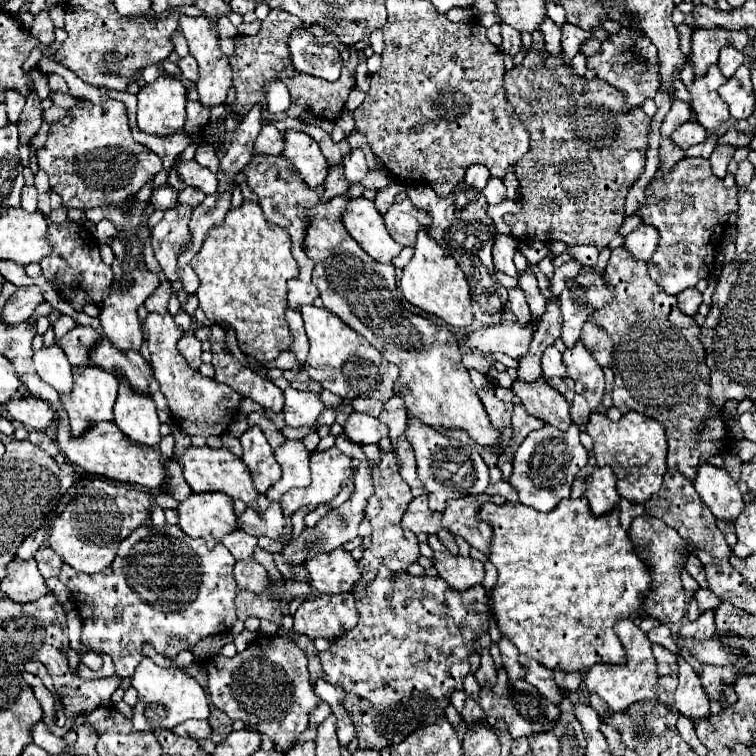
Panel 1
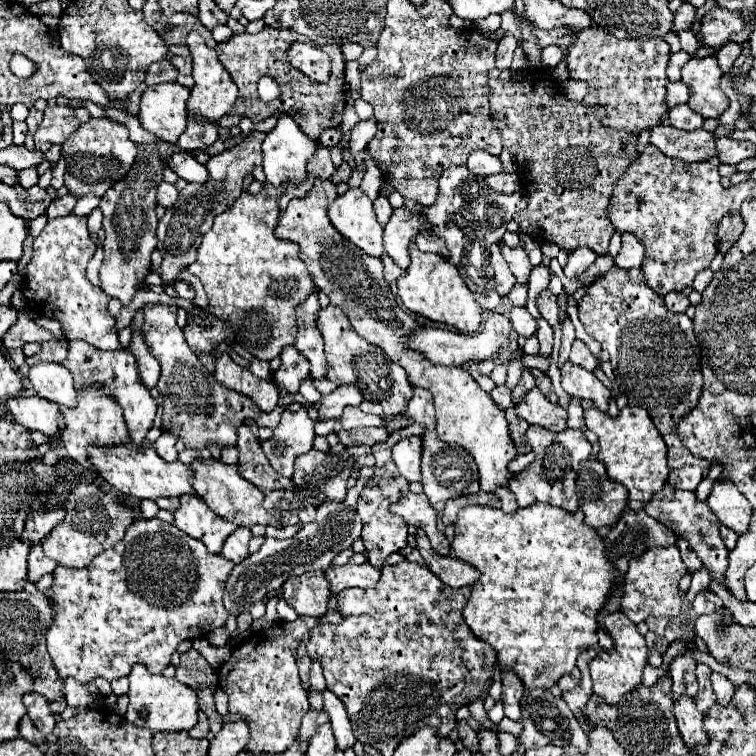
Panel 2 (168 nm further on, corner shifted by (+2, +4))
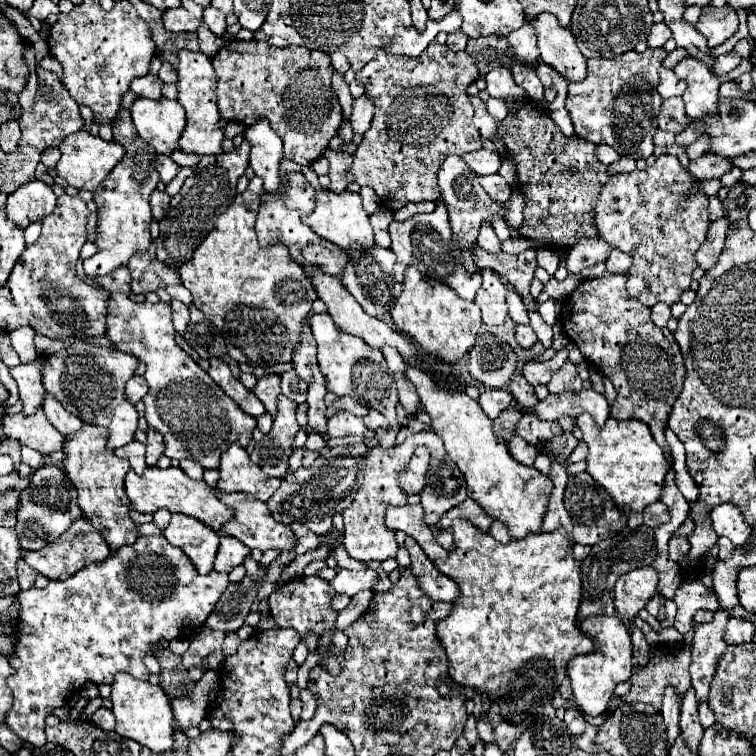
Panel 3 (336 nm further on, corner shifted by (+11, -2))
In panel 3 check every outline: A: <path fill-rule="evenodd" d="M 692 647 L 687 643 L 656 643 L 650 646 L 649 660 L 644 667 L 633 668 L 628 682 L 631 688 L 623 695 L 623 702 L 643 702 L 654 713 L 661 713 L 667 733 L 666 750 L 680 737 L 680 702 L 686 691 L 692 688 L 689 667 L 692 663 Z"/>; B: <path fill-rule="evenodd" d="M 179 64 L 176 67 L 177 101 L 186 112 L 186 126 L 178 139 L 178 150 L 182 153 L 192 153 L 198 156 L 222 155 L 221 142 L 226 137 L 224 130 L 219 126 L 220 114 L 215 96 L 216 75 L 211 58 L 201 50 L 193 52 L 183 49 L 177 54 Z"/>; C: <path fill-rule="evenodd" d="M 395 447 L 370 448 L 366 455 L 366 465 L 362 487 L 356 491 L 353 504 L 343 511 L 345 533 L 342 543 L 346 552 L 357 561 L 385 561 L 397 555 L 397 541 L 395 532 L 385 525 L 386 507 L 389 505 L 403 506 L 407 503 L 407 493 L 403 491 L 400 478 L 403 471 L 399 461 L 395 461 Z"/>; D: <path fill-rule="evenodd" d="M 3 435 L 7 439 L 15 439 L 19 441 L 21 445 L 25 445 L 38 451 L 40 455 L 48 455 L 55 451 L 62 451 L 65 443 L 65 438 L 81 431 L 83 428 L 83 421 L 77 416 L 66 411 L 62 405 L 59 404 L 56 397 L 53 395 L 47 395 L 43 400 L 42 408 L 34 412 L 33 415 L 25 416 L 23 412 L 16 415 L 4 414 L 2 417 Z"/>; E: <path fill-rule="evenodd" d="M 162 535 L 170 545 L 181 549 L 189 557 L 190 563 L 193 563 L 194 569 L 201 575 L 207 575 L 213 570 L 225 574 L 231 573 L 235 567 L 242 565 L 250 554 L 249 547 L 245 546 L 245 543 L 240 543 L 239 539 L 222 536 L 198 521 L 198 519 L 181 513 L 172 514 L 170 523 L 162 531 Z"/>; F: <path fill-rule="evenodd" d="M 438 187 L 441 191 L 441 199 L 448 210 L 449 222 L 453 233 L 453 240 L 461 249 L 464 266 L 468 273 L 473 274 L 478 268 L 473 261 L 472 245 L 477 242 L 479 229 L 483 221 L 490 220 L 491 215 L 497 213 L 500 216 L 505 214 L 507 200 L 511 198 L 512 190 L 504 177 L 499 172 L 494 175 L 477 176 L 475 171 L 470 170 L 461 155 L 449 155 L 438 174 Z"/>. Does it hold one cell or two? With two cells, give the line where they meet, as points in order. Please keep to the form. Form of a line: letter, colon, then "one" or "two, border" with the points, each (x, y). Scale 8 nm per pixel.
A: two, border (679, 702), (676, 690), (672, 686), (668, 686), (661, 699), (660, 712)
B: one
C: one
D: two, border (42, 408), (46, 419), (64, 438)
E: two, border (221, 535), (213, 561), (214, 569)
F: two, border (478, 176), (477, 180), (482, 188), (494, 200), (503, 204)

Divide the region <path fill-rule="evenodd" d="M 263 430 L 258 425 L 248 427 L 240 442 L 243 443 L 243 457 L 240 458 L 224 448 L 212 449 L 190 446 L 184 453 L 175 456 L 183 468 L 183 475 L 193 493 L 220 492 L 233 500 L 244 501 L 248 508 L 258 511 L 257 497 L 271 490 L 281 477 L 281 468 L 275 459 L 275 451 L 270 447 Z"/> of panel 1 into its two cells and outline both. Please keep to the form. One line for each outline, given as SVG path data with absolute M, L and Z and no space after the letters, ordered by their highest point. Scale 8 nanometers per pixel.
M258 425L250 426L240 437L240 442L243 443L242 458L250 470L256 492L265 495L280 480L281 468L262 431Z
M207 445L203 447L190 446L184 453L175 456L183 468L183 475L193 493L220 492L225 493L233 500L244 501L248 508L258 511L256 502L259 493L256 492L252 476L243 458L226 451L224 448L212 449Z

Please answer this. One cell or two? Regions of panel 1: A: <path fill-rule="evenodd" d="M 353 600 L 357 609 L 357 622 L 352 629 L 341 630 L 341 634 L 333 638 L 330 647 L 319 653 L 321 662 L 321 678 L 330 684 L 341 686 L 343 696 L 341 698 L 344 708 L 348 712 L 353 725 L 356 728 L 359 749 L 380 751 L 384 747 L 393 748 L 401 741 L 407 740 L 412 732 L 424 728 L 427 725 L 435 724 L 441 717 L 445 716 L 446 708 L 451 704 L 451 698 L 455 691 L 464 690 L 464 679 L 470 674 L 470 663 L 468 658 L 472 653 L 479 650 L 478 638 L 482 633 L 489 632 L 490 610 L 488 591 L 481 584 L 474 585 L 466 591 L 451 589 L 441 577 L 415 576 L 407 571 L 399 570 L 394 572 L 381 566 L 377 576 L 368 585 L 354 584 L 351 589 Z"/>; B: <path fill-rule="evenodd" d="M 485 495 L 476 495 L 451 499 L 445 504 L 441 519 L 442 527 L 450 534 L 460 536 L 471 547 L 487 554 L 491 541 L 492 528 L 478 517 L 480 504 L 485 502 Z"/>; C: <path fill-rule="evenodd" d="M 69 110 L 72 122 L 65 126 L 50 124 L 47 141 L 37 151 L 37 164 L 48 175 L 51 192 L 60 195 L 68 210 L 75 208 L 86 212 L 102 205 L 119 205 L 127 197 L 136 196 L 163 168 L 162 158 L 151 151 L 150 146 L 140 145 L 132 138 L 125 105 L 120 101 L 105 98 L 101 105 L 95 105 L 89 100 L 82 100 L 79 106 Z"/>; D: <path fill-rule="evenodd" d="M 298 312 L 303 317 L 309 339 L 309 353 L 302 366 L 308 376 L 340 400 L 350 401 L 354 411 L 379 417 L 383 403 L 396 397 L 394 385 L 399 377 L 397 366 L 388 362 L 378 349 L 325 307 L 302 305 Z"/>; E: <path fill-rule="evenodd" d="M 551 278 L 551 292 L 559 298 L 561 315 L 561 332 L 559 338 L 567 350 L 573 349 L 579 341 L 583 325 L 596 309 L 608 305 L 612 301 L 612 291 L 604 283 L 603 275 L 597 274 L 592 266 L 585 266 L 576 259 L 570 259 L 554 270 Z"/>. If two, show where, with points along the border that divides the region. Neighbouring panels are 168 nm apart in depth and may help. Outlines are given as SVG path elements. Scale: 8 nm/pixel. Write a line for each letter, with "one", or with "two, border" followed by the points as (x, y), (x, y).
A: one
B: one
C: one
D: two, border (350, 401), (356, 397), (373, 397), (382, 404)
E: two, border (584, 265), (582, 270), (557, 296)

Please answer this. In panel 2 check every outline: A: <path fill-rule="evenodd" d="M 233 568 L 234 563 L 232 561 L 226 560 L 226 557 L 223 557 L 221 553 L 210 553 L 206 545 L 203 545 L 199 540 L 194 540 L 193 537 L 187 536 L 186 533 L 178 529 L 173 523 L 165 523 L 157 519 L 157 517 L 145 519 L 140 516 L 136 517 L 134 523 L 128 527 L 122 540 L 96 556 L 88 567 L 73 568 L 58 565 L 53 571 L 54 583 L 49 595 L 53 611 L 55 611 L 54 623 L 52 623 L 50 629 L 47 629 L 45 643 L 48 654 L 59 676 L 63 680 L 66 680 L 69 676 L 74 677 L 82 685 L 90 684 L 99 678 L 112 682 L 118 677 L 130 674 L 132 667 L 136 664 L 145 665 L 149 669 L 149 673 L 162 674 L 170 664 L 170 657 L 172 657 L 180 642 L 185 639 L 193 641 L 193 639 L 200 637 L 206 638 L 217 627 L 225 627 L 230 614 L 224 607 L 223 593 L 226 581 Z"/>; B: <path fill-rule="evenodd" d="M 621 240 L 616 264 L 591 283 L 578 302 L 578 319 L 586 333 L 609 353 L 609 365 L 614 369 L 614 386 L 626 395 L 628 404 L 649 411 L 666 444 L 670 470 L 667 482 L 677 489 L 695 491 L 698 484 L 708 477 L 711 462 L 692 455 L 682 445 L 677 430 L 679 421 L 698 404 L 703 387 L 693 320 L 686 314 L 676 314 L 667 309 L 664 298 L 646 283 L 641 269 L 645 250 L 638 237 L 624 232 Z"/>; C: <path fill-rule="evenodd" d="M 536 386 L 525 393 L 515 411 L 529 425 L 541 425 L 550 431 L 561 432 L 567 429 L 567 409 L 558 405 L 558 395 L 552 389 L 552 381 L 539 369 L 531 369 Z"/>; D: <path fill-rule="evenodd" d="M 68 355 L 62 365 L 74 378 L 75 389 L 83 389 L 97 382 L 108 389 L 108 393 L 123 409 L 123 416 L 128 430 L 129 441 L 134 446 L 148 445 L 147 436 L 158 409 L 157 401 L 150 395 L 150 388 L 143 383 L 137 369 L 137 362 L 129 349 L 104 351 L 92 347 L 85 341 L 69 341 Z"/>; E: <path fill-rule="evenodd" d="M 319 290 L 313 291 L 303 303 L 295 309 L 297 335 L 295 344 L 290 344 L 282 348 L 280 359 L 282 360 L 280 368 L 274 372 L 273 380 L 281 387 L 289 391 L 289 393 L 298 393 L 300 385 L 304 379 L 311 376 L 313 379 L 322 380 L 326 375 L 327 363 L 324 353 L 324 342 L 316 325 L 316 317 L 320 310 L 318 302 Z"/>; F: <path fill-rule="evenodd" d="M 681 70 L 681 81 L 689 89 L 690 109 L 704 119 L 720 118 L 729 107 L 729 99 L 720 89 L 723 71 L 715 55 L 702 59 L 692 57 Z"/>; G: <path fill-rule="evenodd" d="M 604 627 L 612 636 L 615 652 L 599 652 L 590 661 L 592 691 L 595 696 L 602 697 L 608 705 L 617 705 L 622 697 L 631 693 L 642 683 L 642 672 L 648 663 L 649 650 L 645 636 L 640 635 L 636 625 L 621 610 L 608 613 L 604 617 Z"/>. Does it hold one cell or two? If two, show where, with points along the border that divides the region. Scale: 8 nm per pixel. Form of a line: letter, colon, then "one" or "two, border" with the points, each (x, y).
A: one
B: two, border (615, 265), (622, 268), (640, 268)
C: two, border (537, 385), (551, 401), (557, 403)
D: one
E: two, border (295, 343), (295, 347), (310, 365), (310, 375)
F: one
G: one

